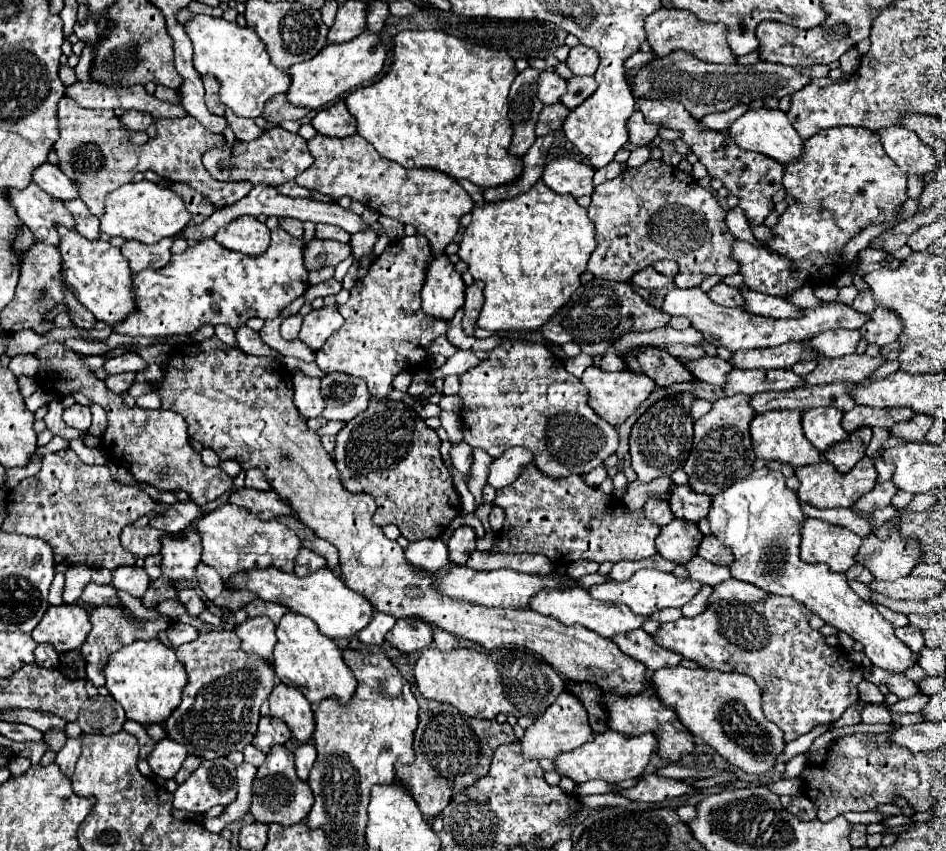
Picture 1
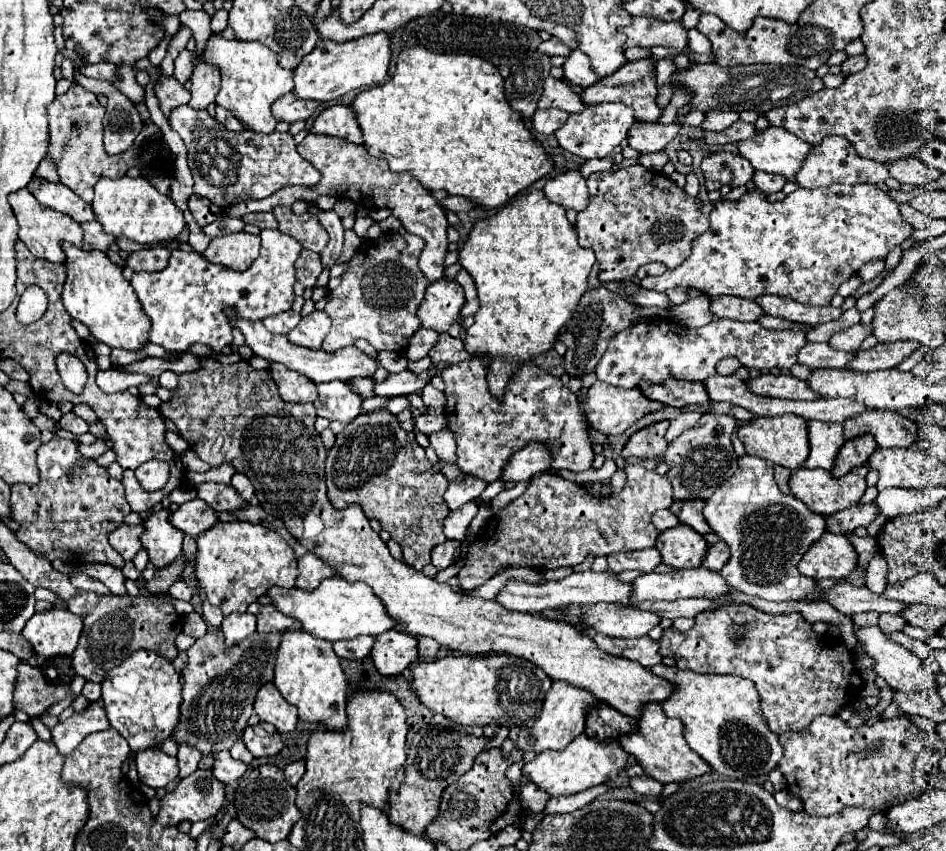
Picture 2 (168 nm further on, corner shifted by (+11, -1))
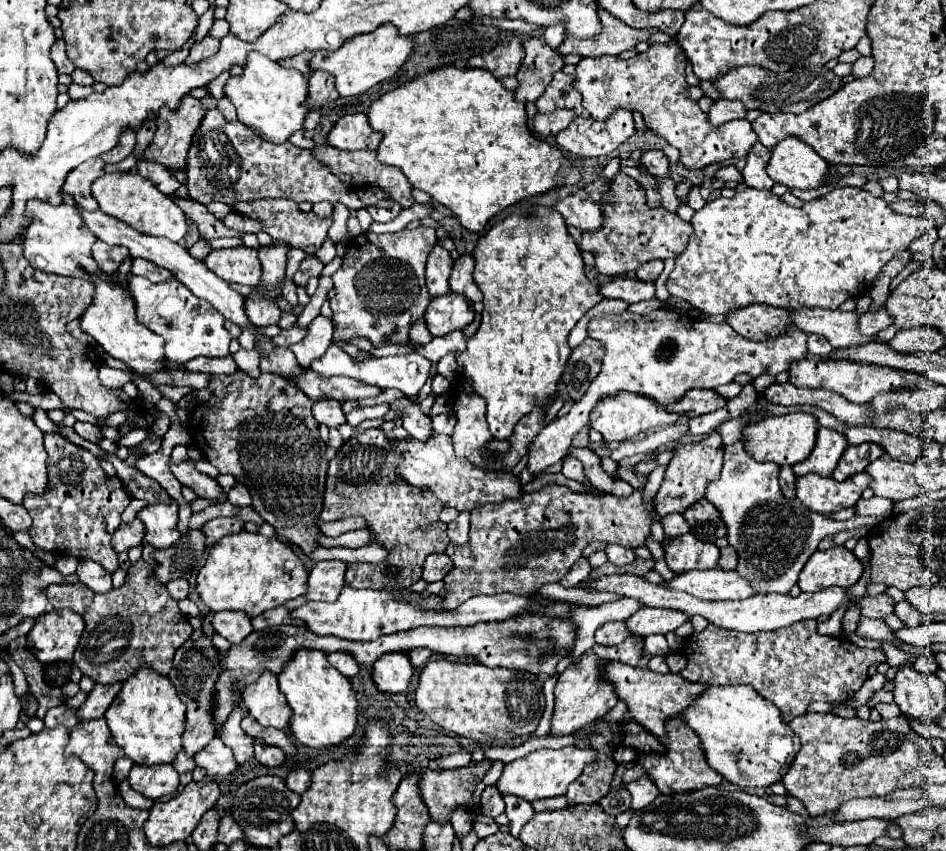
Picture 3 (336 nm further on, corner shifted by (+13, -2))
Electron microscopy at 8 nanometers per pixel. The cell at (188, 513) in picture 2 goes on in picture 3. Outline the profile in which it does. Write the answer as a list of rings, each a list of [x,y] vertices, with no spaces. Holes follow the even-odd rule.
[[[219,517],[219,519],[211,519],[209,523],[205,523],[201,527],[201,531],[205,533],[207,541],[219,541],[225,535],[237,533],[243,529],[243,521],[239,517]]]

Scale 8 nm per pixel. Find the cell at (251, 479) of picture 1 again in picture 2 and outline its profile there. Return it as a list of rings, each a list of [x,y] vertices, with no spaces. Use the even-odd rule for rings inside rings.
[[[235,474],[233,480],[231,480],[231,486],[239,492],[239,496],[241,496],[245,502],[253,502],[255,488],[253,488],[253,484],[247,480],[247,476],[243,476],[243,474]]]

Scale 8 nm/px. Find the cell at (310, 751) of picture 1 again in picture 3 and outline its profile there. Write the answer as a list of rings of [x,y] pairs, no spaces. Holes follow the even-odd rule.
[[[295,769],[295,771],[291,771],[291,773],[287,775],[285,783],[287,783],[287,787],[289,787],[291,791],[295,791],[297,795],[301,795],[301,793],[309,787],[311,775],[309,775],[309,771],[305,771],[305,769]]]

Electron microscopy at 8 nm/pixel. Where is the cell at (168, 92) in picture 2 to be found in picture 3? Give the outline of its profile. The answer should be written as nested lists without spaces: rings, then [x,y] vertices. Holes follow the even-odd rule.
[[[183,97],[177,113],[161,109],[157,115],[157,133],[147,147],[149,159],[169,169],[183,169],[187,163],[187,151],[191,137],[205,115],[205,107],[195,97]]]

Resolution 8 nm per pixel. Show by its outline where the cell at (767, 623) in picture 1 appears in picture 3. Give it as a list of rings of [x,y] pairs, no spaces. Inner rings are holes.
[[[813,619],[759,633],[741,633],[709,623],[705,631],[691,637],[691,645],[683,653],[687,657],[687,667],[681,671],[685,679],[703,685],[751,685],[781,711],[785,723],[803,715],[813,701],[839,703],[849,699],[869,677],[869,665],[887,661],[879,649],[861,649],[849,639],[819,635]]]

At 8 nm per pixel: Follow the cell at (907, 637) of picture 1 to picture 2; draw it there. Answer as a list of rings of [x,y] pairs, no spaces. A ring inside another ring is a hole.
[[[881,614],[879,616],[879,628],[887,634],[887,632],[897,632],[897,630],[903,630],[907,622],[903,620],[901,614]]]

